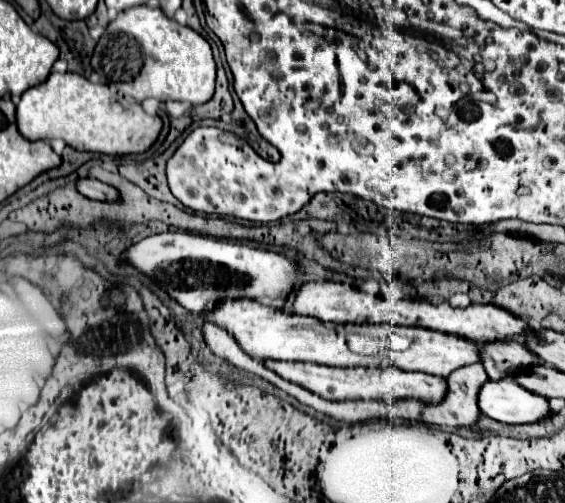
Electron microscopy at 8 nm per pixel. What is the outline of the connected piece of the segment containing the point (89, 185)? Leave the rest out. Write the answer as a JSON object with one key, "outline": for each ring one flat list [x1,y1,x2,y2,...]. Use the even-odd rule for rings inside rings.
{"outline":[[81,178,75,182,75,188,79,194,91,198,91,200,117,200,117,190,109,184,103,184,99,180,93,180,93,178]]}

